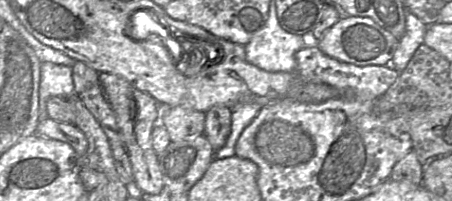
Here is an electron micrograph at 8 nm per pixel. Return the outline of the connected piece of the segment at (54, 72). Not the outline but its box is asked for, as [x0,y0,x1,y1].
[39,62,74,121]

